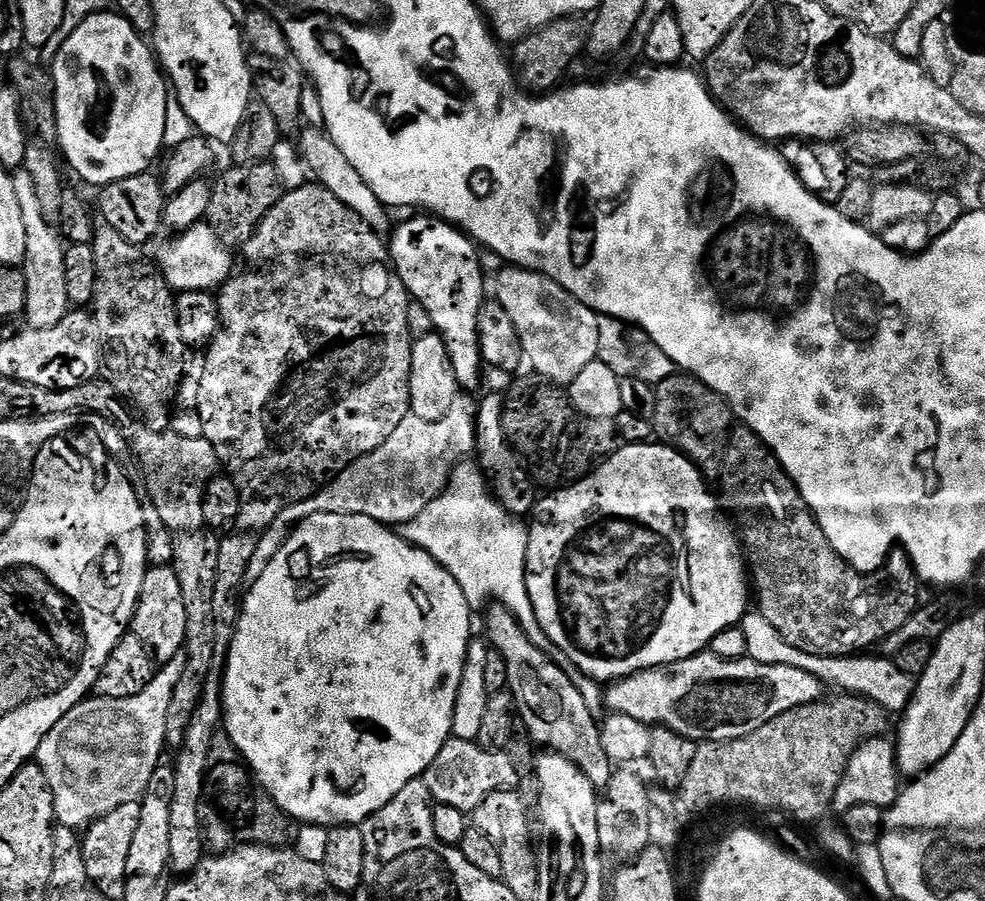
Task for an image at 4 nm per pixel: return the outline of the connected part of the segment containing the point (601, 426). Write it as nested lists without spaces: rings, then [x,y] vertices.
[[[536,378],[520,380],[506,392],[504,431],[508,433],[509,444],[530,469],[532,479],[537,485],[545,484],[548,490],[577,484],[622,447],[615,420],[582,414],[568,399],[567,391]]]

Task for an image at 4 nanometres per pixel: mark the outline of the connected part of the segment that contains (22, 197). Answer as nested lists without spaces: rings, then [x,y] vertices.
[[[23,170],[13,171],[12,181],[14,182],[14,194],[18,194],[18,206],[22,206],[22,218],[26,225],[26,254],[22,265],[22,271],[26,278],[26,302],[24,303],[23,315],[28,316],[26,324],[30,328],[58,326],[58,322],[62,322],[62,318],[67,316],[70,311],[70,305],[66,298],[66,262],[64,261],[66,244],[54,224],[47,221],[45,215],[42,214],[41,203],[38,202],[31,174]]]

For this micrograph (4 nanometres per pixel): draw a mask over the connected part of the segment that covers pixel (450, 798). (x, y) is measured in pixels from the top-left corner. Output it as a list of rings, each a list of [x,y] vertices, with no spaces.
[[[449,738],[442,750],[438,750],[438,758],[430,762],[422,779],[436,804],[454,806],[454,810],[462,810],[465,814],[475,812],[482,802],[486,802],[486,798],[490,798],[490,794],[520,787],[516,761],[507,751],[495,752],[493,748],[484,748],[475,740],[455,738]]]

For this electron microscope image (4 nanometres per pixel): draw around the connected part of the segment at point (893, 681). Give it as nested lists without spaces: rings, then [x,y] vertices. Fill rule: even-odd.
[[[752,610],[745,615],[742,627],[746,634],[748,647],[747,659],[757,660],[763,664],[781,664],[794,666],[798,670],[806,670],[806,674],[814,674],[826,686],[832,684],[844,694],[855,694],[873,700],[882,706],[889,714],[903,714],[916,692],[916,680],[910,674],[902,674],[898,670],[895,659],[883,654],[817,654],[813,651],[804,652],[798,646],[786,642],[770,622],[758,610]]]

